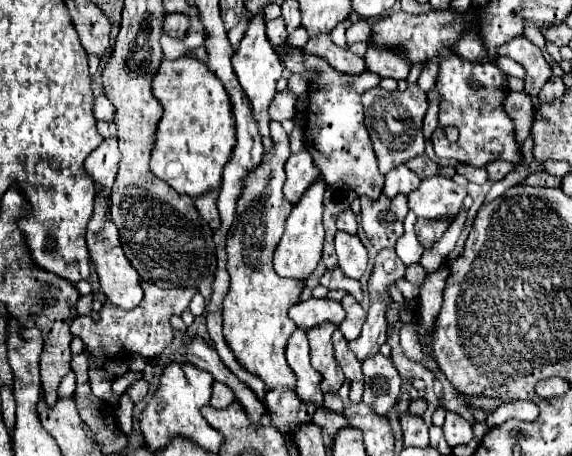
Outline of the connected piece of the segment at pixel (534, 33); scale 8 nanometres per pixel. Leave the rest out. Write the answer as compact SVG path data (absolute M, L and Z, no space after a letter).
M525 22L525 32L523 32L533 44L537 44L539 48L543 48L545 46L545 40L543 40L543 34L541 34L541 30L535 26L535 24L531 24L531 22Z

